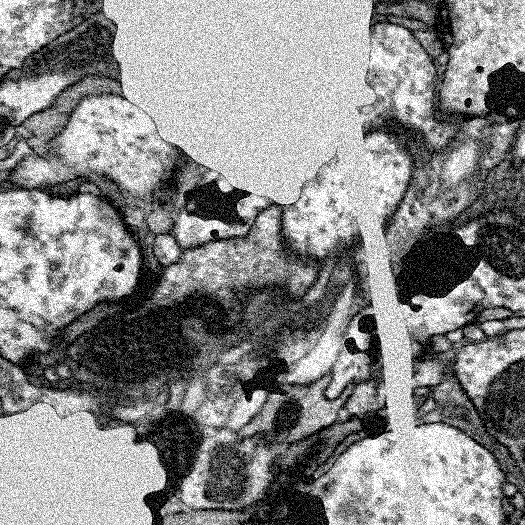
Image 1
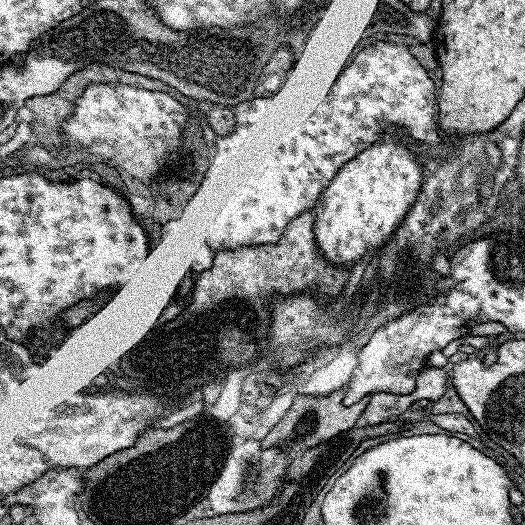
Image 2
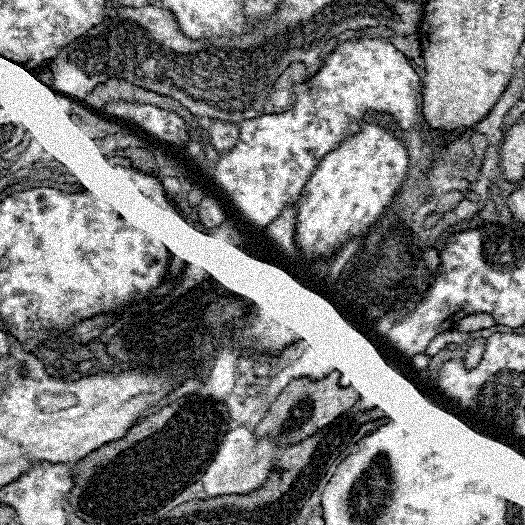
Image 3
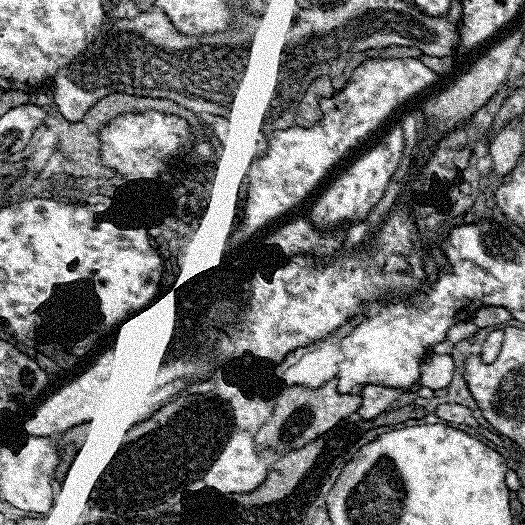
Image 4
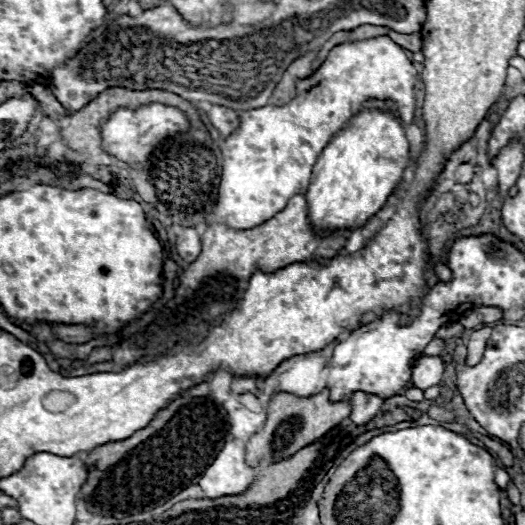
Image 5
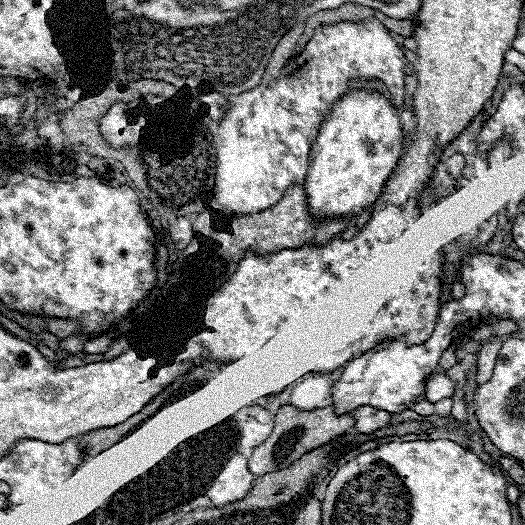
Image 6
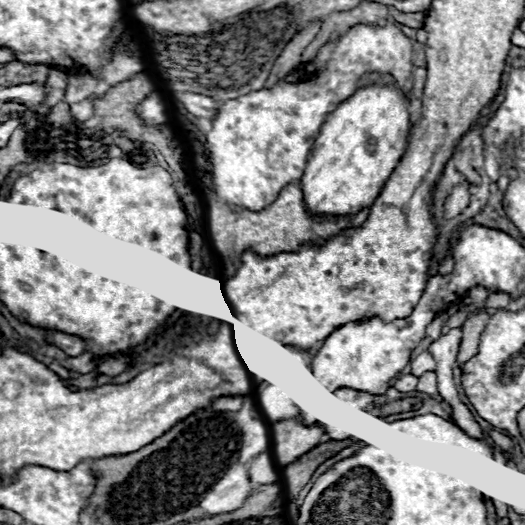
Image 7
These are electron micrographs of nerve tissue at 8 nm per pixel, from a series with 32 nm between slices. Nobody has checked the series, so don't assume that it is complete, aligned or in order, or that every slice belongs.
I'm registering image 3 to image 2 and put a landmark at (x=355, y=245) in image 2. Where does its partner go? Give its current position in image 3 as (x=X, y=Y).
(x=335, y=240)

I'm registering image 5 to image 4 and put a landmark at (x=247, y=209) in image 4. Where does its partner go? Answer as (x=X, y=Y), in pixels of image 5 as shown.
(x=219, y=186)

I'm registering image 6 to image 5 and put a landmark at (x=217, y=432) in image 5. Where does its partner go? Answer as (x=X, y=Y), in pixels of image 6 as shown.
(x=224, y=443)

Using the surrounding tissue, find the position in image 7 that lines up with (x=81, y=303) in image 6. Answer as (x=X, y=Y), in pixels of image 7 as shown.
(x=96, y=320)

